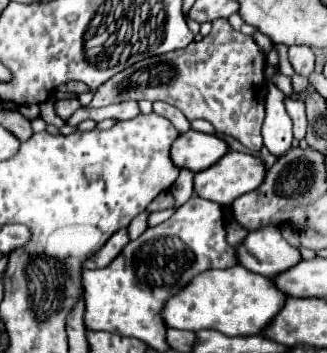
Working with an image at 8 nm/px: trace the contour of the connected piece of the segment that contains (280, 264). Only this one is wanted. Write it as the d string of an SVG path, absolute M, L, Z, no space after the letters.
M265 227L249 233L249 237L237 247L237 259L239 265L249 271L273 277L301 261L301 253L283 239L279 227Z

